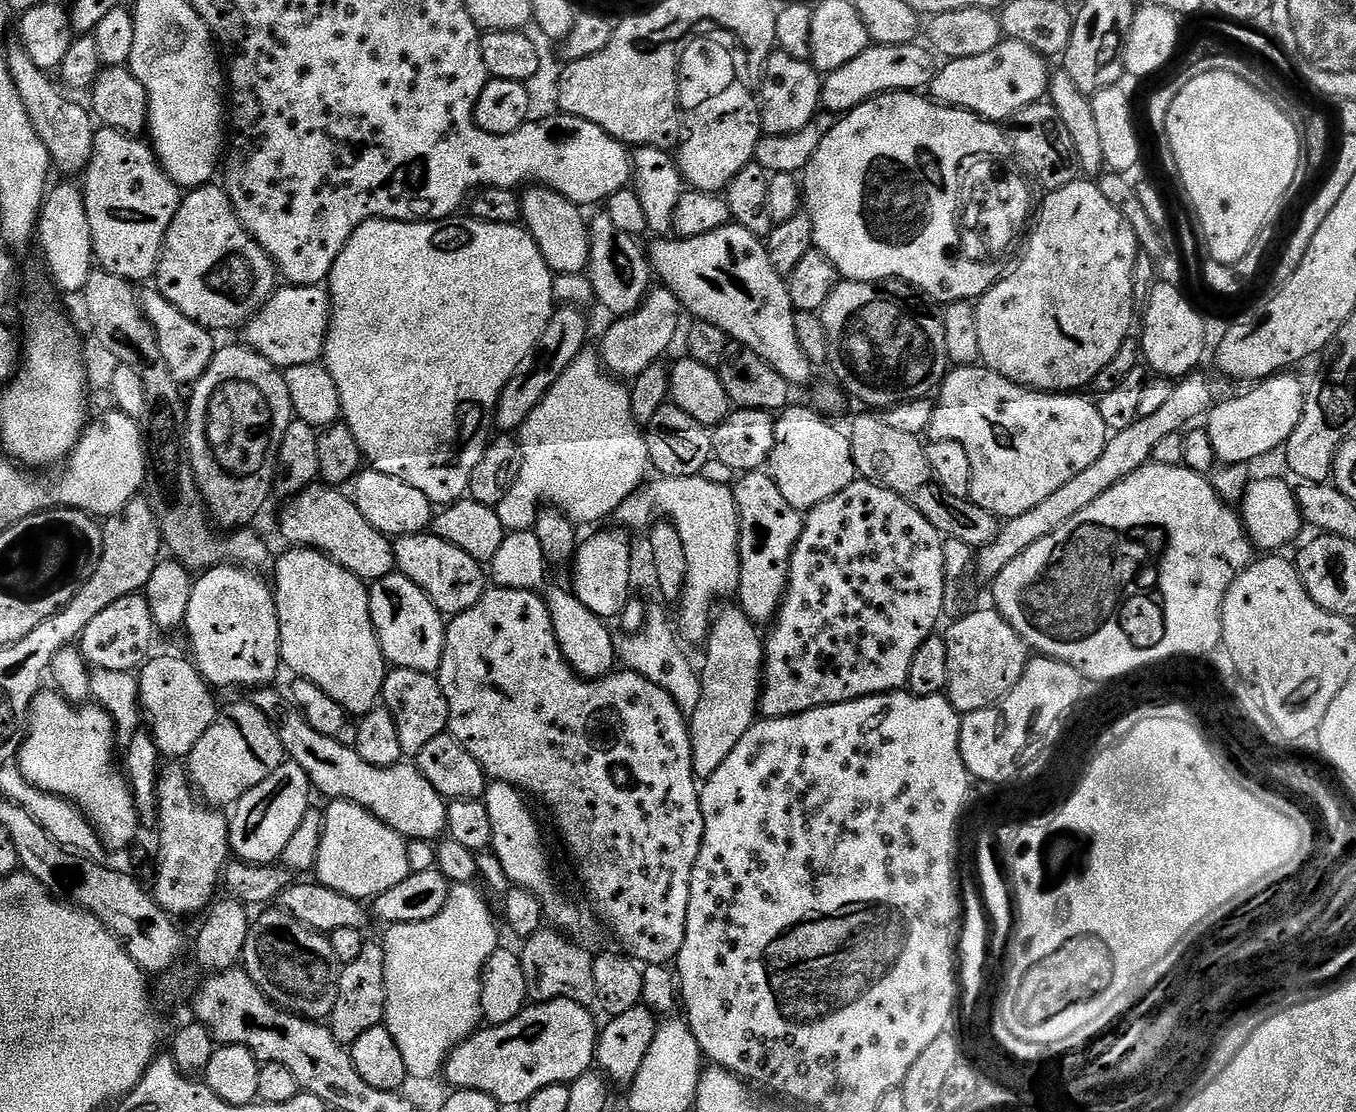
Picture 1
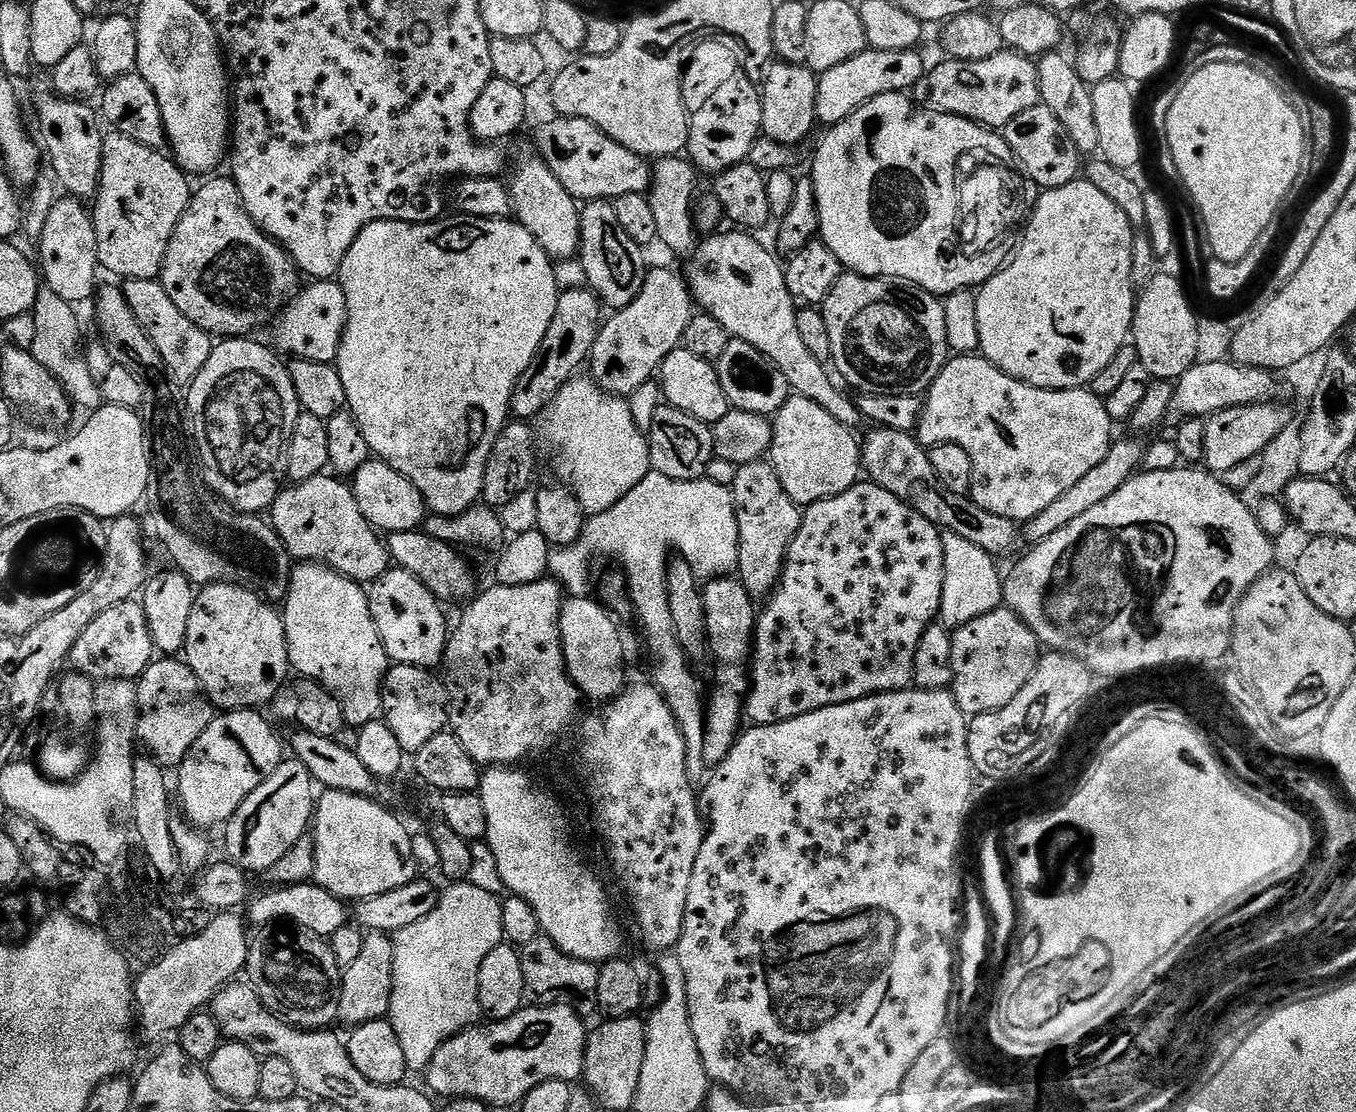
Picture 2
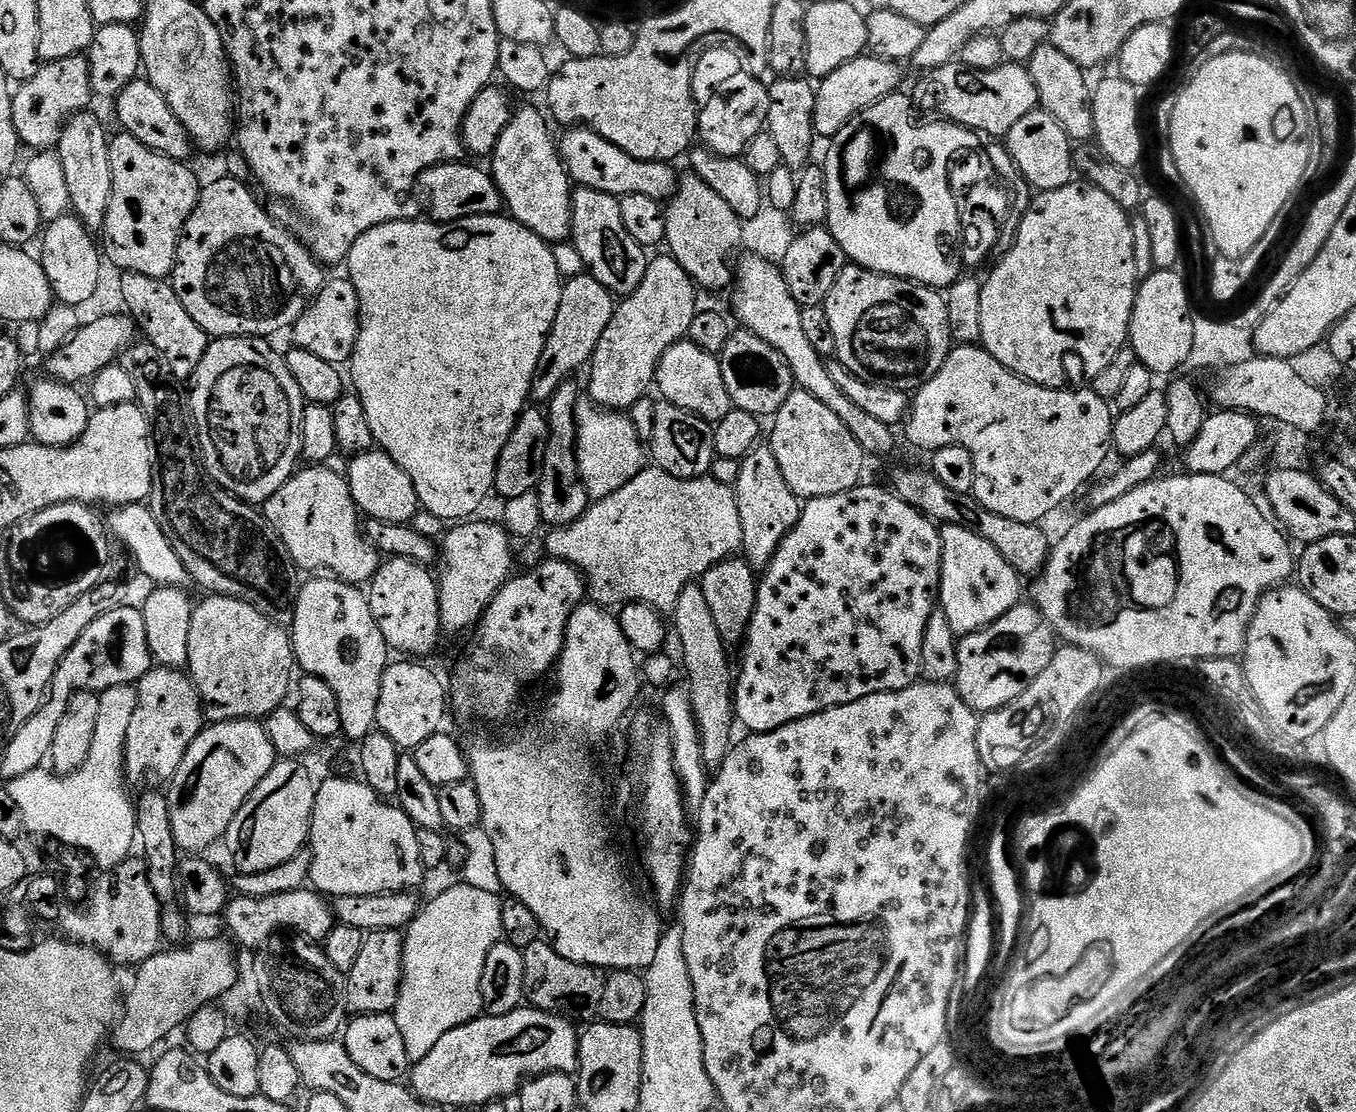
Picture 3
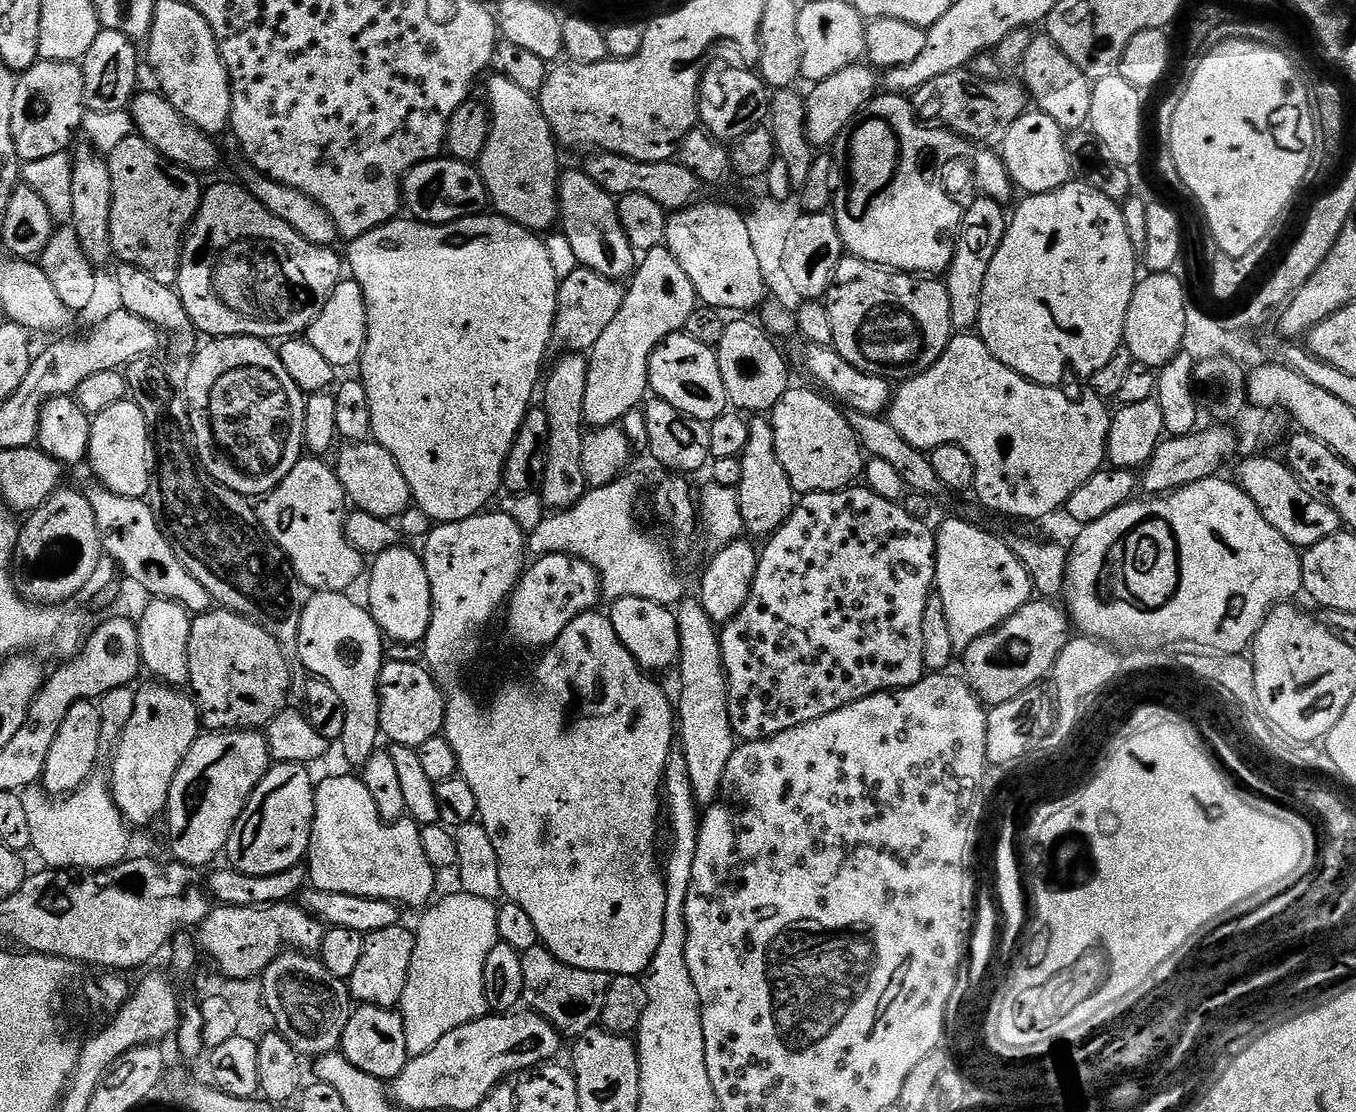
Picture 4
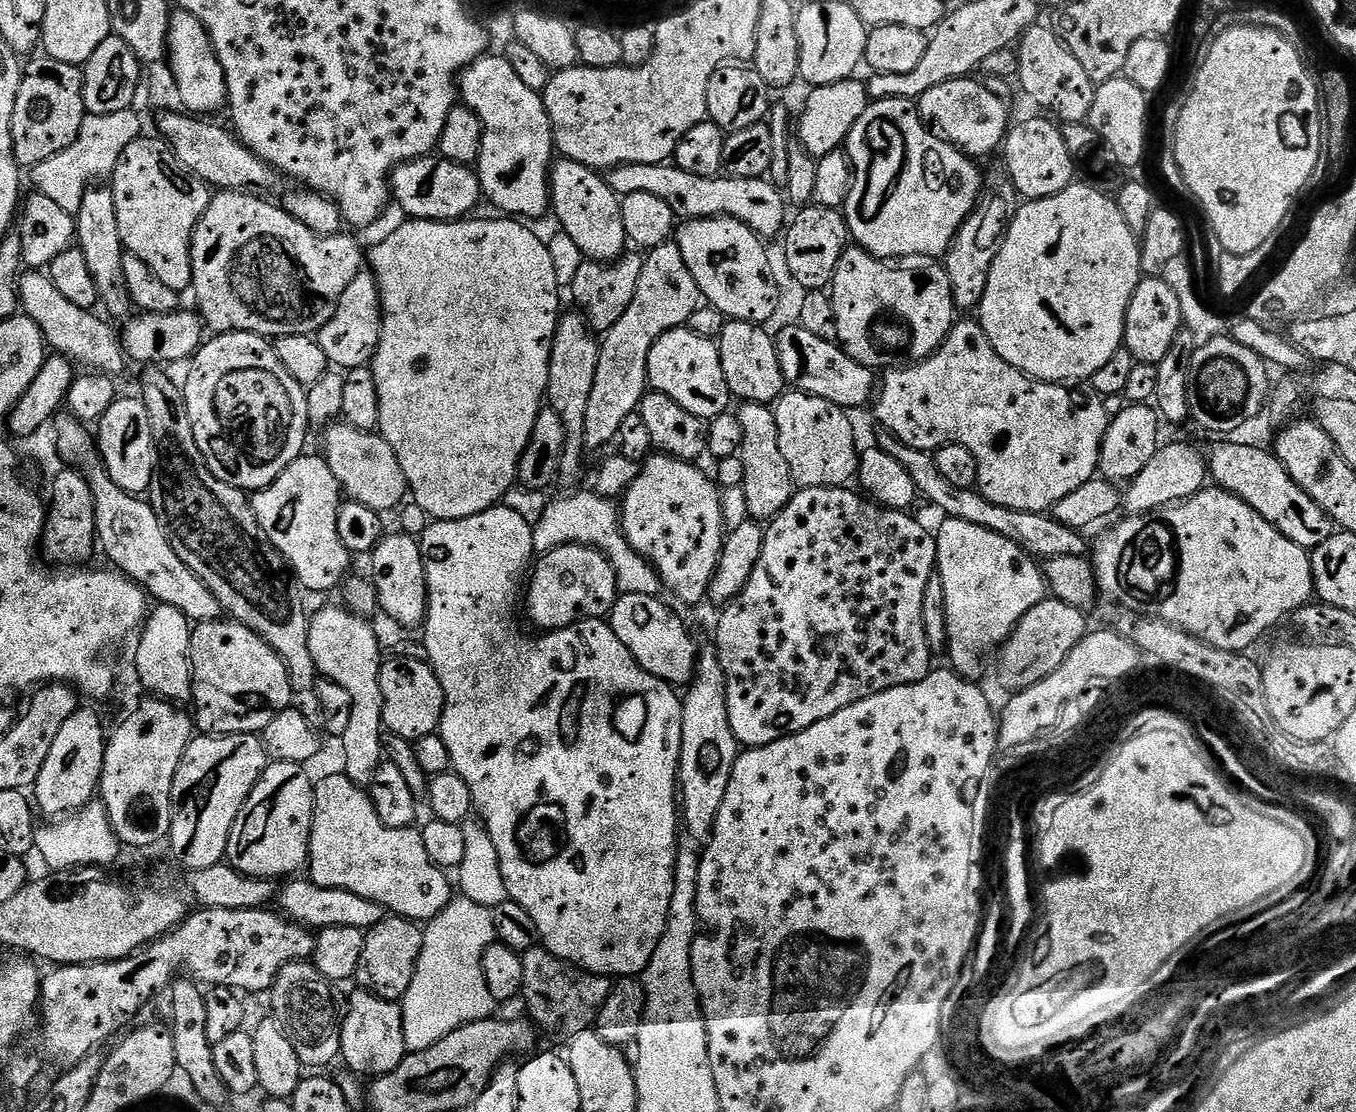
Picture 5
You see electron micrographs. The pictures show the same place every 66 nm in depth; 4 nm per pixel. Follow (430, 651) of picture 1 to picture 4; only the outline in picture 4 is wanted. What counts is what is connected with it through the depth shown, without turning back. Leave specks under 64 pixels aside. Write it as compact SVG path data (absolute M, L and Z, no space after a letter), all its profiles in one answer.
M397 546L371 561L367 573L366 607L389 641L419 645L432 624L432 583L426 574L424 557L412 548Z

